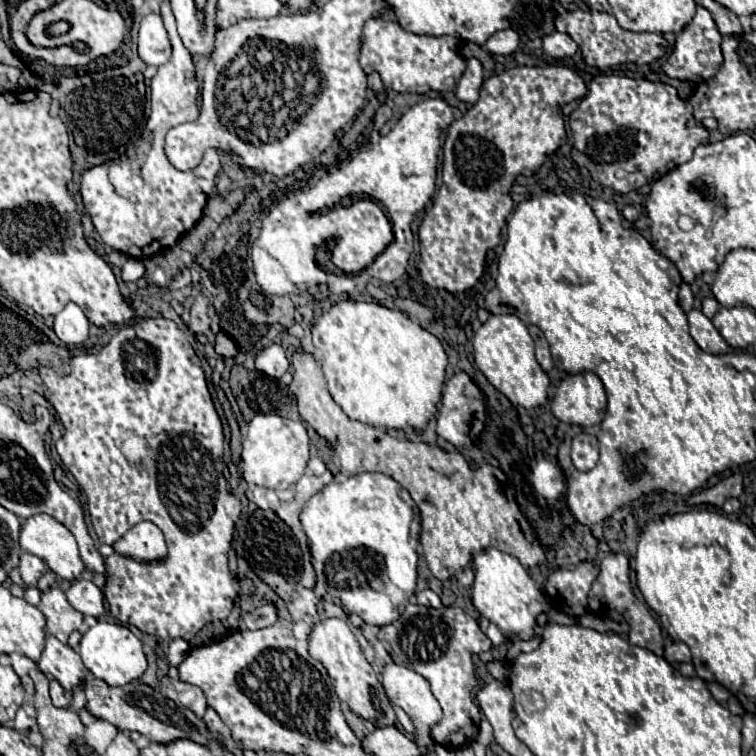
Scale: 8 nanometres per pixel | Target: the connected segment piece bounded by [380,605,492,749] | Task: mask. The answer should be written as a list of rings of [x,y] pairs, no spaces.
[[[410,605],[398,623],[380,627],[380,639],[398,665],[412,669],[430,681],[432,693],[444,711],[442,721],[432,727],[434,741],[448,749],[472,745],[478,737],[480,725],[480,707],[476,701],[478,679],[472,653],[492,647],[490,639],[480,631],[476,619],[460,607],[434,609]]]

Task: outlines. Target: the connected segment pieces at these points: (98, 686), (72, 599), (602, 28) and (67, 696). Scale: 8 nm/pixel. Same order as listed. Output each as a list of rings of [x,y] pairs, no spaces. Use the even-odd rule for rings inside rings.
[[[88,679],[82,683],[82,691],[86,695],[86,709],[108,723],[112,723],[120,731],[138,731],[150,741],[170,743],[172,739],[188,737],[200,745],[206,745],[206,723],[186,707],[178,707],[172,699],[160,695],[156,689],[144,685],[126,685],[126,687],[110,687],[102,679]]]
[[[86,577],[76,579],[70,583],[70,587],[66,589],[66,599],[68,603],[84,613],[84,615],[92,615],[92,617],[100,617],[104,613],[104,595],[102,591]]]
[[[564,11],[554,19],[554,25],[558,31],[568,33],[580,47],[580,53],[588,67],[614,67],[622,63],[636,63],[646,65],[654,63],[664,57],[668,49],[668,41],[658,33],[632,33],[618,25],[616,17],[610,13],[598,13],[598,11]]]
[[[56,679],[50,681],[50,697],[56,707],[68,707],[72,701],[72,693],[68,693]]]

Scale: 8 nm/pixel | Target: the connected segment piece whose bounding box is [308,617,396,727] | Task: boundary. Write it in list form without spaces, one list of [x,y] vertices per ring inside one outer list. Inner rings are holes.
[[[336,617],[318,621],[312,627],[312,633],[310,633],[308,641],[310,655],[326,667],[326,671],[328,671],[332,683],[334,683],[336,695],[342,701],[346,701],[356,715],[370,721],[374,727],[384,727],[384,725],[394,725],[396,723],[396,715],[394,715],[392,705],[390,705],[390,701],[384,693],[384,687],[378,681],[370,663],[366,661],[364,653],[360,651],[360,645],[358,645],[356,637],[352,635],[346,621],[336,619]]]

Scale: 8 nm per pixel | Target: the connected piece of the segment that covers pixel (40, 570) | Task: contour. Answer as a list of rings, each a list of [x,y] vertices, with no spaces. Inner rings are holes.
[[[28,553],[20,555],[18,571],[20,571],[20,577],[26,587],[34,587],[38,583],[38,579],[46,573],[46,569],[48,569],[46,563],[42,559],[36,559],[36,555],[28,555]]]

